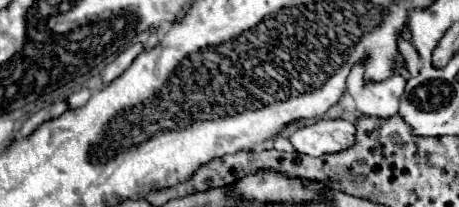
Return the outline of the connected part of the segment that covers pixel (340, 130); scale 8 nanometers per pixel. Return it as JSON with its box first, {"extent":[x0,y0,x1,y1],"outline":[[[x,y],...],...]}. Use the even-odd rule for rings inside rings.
{"extent":[290,119,354,157],"outline":[[[320,119],[314,125],[300,127],[290,135],[290,143],[298,153],[320,157],[324,153],[344,151],[354,143],[354,123],[344,119]]]}

